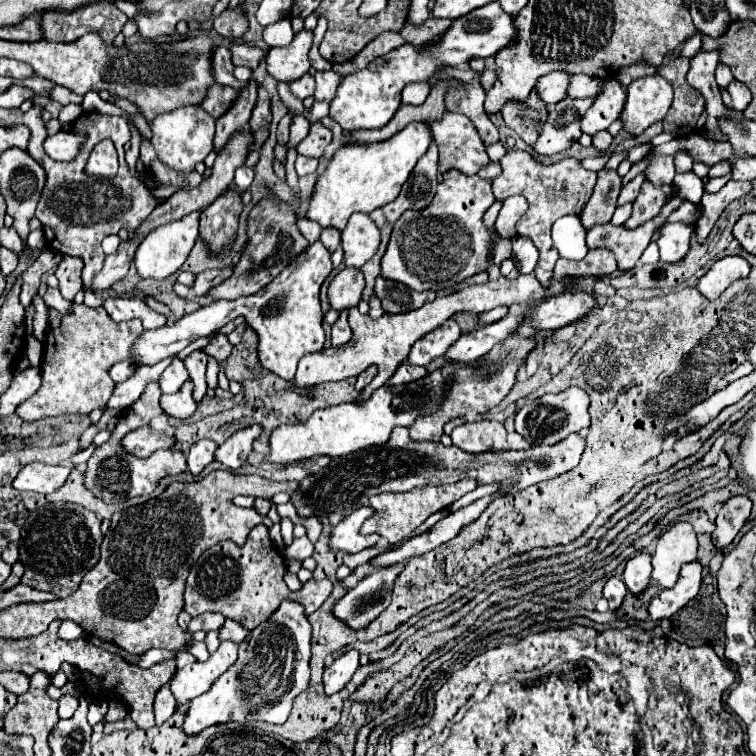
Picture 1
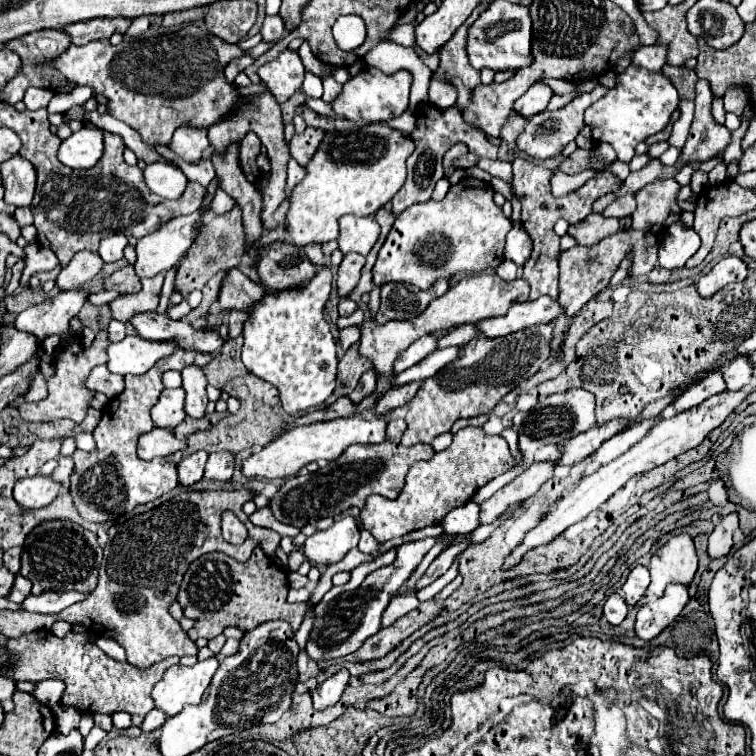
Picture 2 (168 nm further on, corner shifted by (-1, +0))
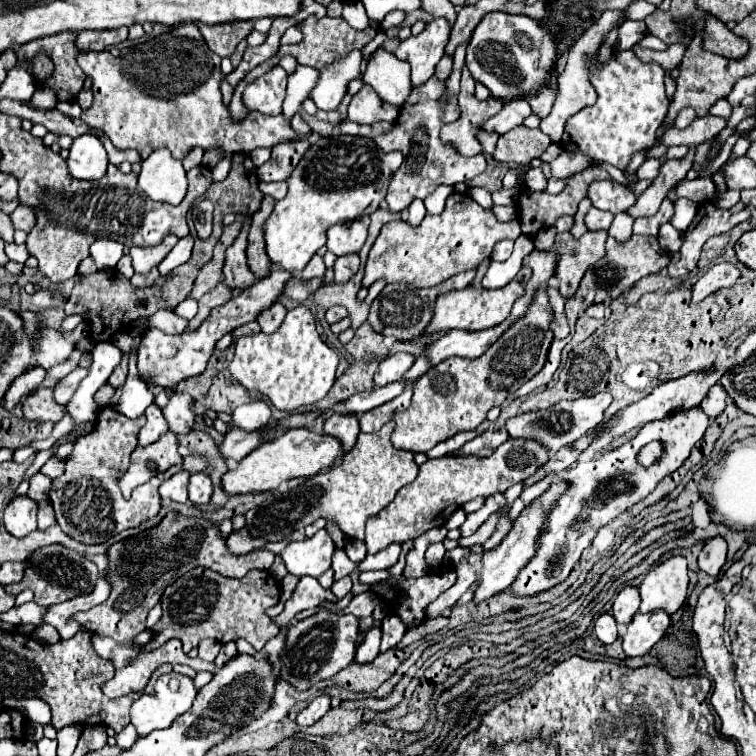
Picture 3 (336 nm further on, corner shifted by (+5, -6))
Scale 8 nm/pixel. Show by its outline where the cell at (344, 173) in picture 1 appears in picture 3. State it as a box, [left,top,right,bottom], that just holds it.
[263,134,403,272]

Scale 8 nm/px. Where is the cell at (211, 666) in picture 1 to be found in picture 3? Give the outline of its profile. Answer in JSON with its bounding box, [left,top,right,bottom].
[131,672,197,738]

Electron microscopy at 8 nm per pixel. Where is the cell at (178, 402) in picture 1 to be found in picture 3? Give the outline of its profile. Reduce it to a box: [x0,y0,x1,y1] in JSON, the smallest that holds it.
[137,404,167,446]

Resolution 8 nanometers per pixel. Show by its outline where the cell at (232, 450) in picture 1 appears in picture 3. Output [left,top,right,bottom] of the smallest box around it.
[189,472,213,506]

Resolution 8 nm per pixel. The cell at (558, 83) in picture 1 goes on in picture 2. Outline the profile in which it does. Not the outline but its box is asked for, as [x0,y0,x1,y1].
[515,82,553,116]

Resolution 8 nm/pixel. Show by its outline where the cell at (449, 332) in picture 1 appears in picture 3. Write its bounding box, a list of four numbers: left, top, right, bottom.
[373,352,415,386]

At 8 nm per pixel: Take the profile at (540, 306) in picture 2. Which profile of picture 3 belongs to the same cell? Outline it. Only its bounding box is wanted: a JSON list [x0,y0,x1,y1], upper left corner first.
[423,318,515,366]

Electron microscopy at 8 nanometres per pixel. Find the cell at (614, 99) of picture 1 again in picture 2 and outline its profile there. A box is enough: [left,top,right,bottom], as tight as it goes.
[575,126,593,150]

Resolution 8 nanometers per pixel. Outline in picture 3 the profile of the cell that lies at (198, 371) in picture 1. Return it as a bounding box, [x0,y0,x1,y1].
[163,392,195,434]

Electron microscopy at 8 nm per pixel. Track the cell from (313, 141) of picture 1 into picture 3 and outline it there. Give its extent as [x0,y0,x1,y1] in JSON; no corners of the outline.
[257,140,309,182]

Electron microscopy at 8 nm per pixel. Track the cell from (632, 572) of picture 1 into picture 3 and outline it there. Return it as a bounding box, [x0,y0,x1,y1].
[611,586,641,624]

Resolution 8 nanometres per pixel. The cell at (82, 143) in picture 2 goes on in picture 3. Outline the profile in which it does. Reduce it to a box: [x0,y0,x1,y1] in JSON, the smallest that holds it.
[67,134,109,180]

